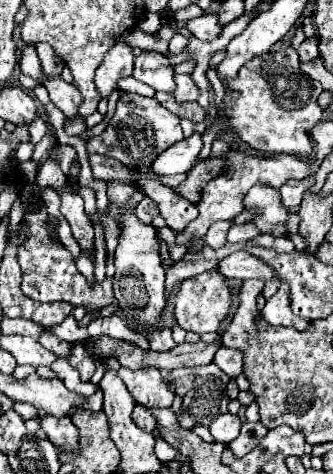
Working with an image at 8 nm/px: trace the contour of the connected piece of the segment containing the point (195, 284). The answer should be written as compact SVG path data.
M209 270L209 272L203 272L199 276L185 280L179 286L177 298L175 298L175 318L185 332L205 334L205 332L217 332L219 330L221 322L225 320L225 316L229 314L229 310L233 306L231 304L231 292L223 280L225 278L217 270Z

